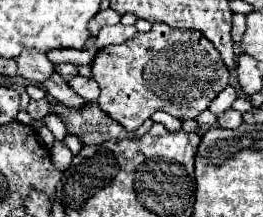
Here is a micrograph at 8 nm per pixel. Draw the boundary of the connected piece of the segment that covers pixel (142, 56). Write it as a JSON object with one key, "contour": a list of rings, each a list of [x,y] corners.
{"contour":[[[153,24],[147,34],[137,32],[117,46],[101,48],[91,68],[93,80],[101,88],[99,108],[123,124],[127,132],[137,132],[157,110],[165,110],[179,120],[197,118],[229,84],[229,70],[223,66],[215,46],[201,32],[167,24]]]}

